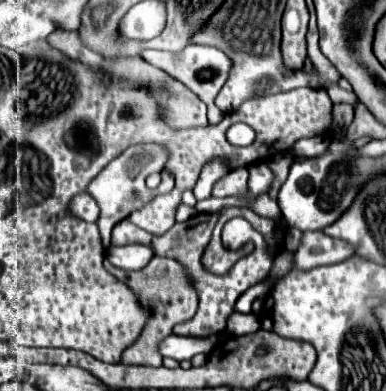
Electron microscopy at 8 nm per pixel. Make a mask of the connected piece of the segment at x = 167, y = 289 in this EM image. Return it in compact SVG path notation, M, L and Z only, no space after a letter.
M154 256L148 266L142 270L134 272L120 270L118 278L124 280L130 288L134 288L134 292L142 298L142 302L150 302L150 306L154 310L154 314L152 314L148 326L142 330L140 338L130 348L124 350L124 354L120 358L120 364L126 364L126 366L154 366L154 368L162 366L162 356L158 354L158 342L164 340L166 336L170 336L172 328L178 322L186 322L196 314L198 294L196 294L192 282L190 282L190 278L184 272L184 266L174 258Z

